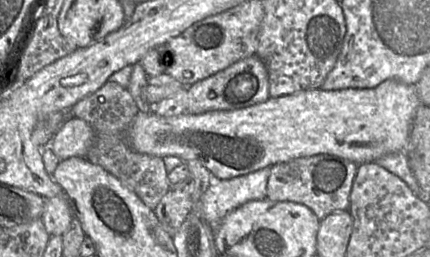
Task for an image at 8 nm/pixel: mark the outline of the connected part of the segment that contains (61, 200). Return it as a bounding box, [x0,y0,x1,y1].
[41,195,73,236]

